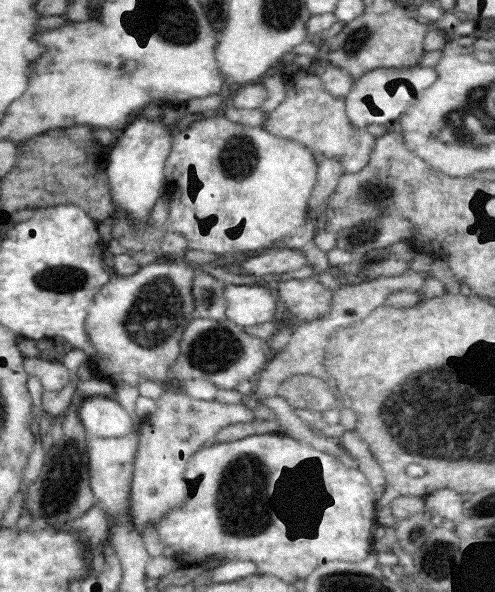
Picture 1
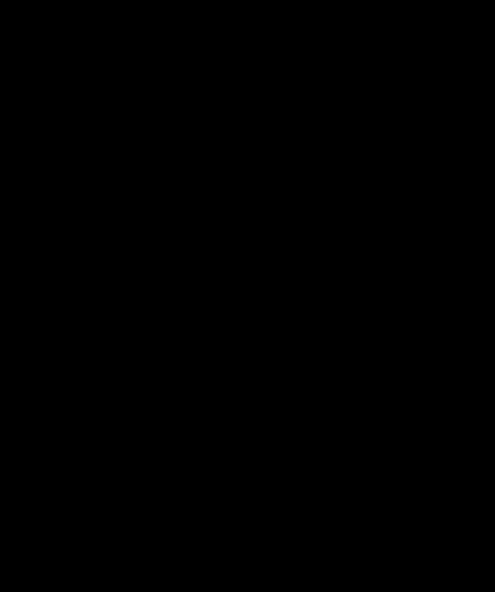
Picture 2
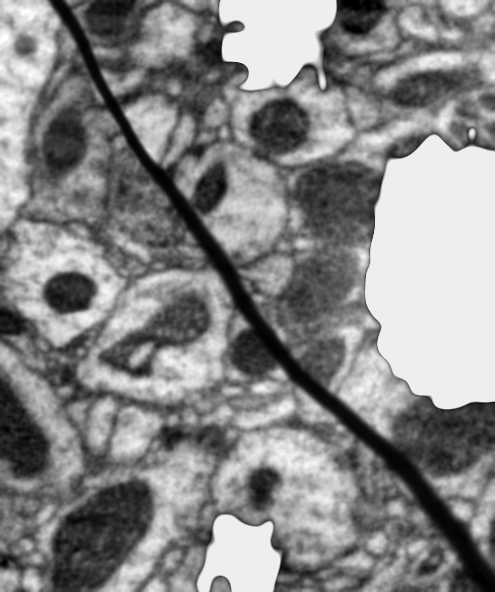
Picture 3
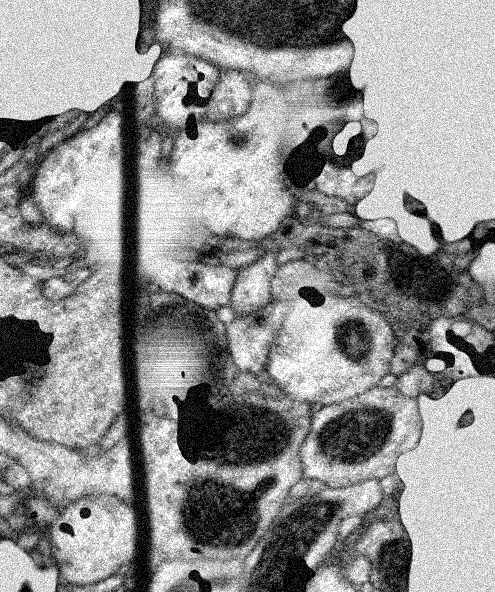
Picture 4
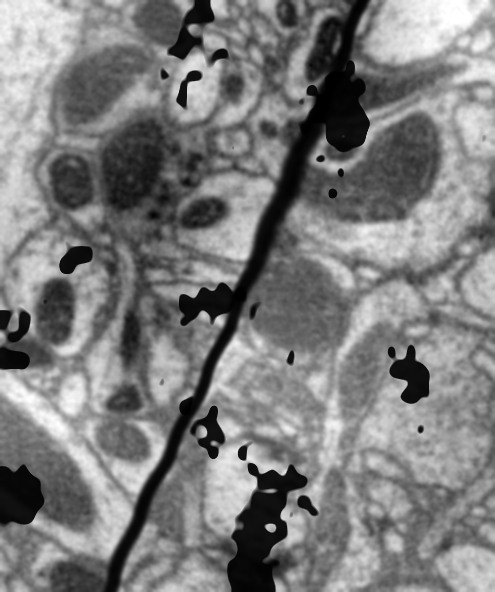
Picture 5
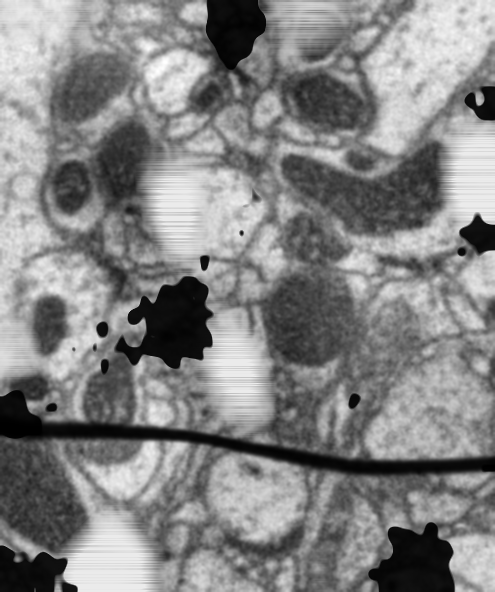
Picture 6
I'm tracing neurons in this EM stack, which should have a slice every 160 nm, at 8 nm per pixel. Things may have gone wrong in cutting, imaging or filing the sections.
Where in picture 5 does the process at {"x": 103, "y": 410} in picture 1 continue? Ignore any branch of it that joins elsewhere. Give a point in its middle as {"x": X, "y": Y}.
{"x": 136, "y": 452}

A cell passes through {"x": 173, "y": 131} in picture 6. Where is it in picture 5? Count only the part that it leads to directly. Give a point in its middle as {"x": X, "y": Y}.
{"x": 230, "y": 113}

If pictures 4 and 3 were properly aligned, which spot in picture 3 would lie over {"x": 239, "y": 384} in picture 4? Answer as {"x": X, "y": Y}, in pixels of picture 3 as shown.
{"x": 300, "y": 245}

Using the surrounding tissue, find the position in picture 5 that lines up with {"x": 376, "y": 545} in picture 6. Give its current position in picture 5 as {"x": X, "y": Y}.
{"x": 371, "y": 560}

